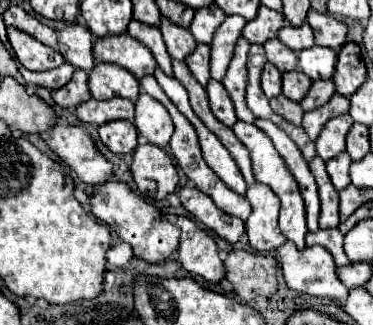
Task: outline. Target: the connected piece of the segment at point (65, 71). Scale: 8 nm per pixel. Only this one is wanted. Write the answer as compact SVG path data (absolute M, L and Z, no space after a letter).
M64 63L62 67L50 69L50 71L46 71L46 73L32 73L32 71L24 69L24 67L20 67L20 73L22 73L24 81L30 83L30 85L40 85L40 87L46 87L46 89L56 91L56 89L60 89L62 85L66 85L66 81L72 79L74 67L72 67L70 63Z

